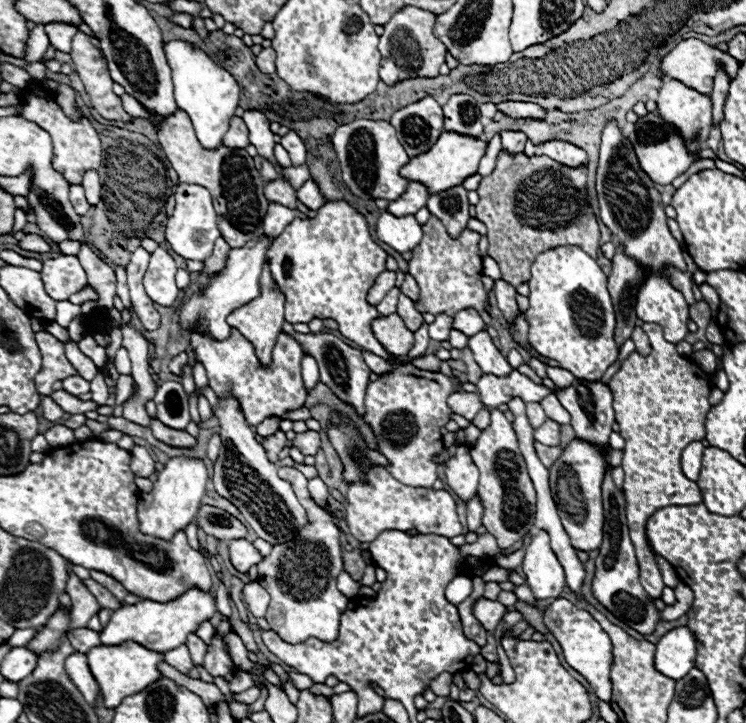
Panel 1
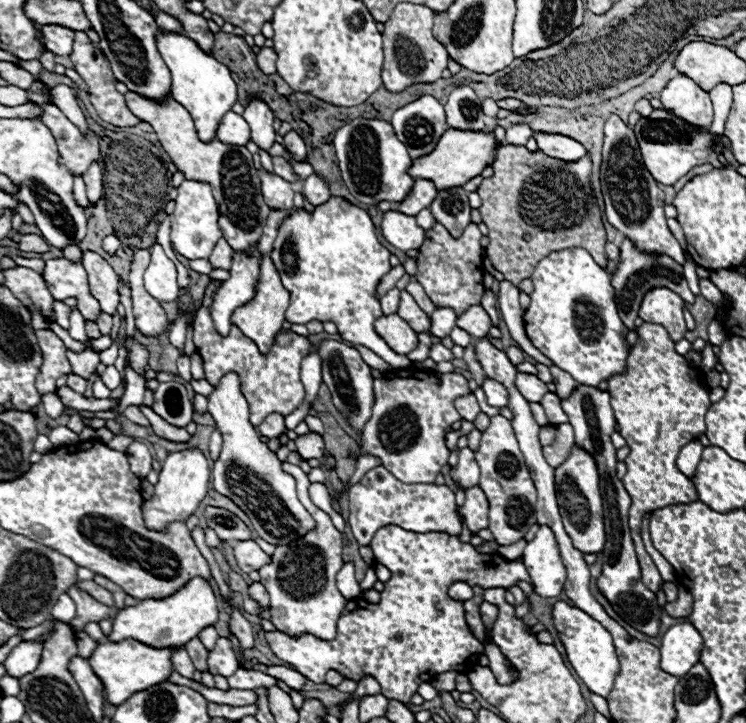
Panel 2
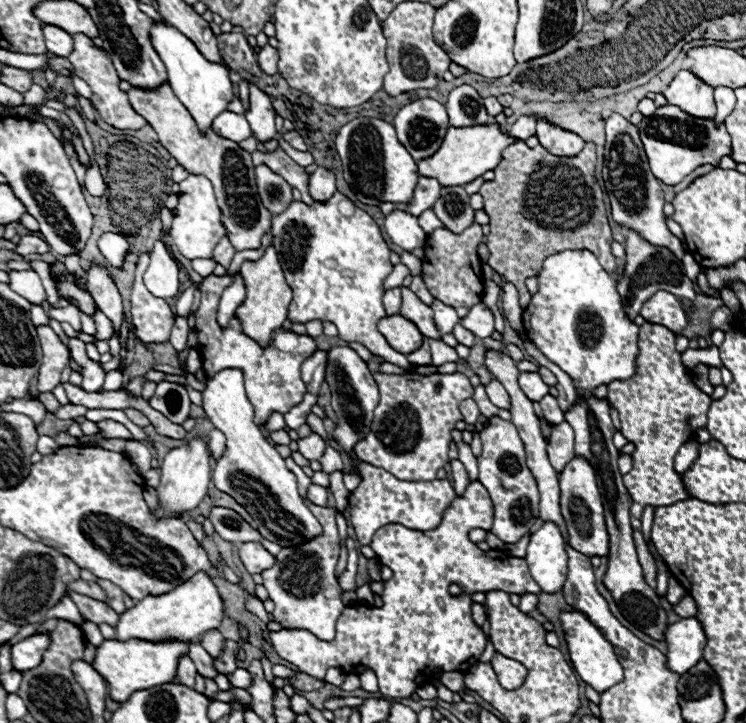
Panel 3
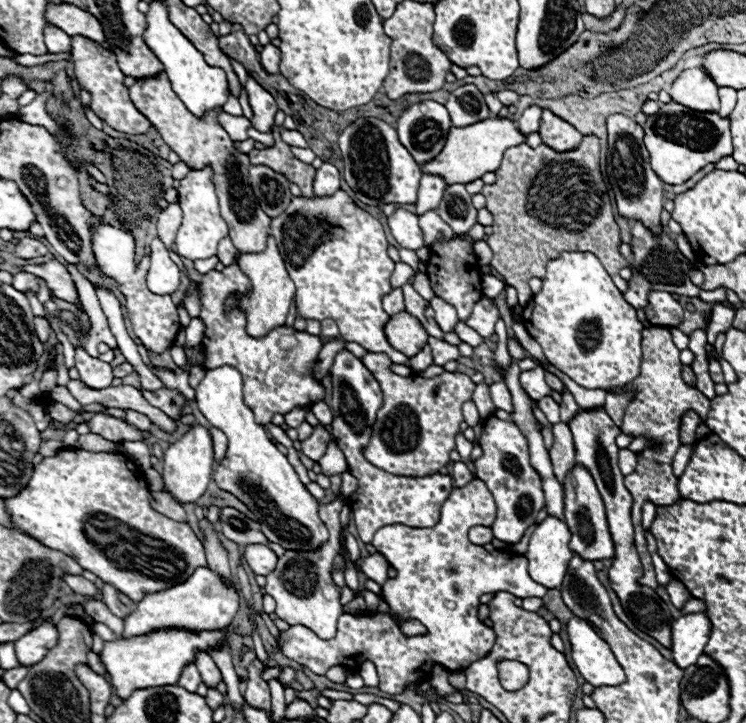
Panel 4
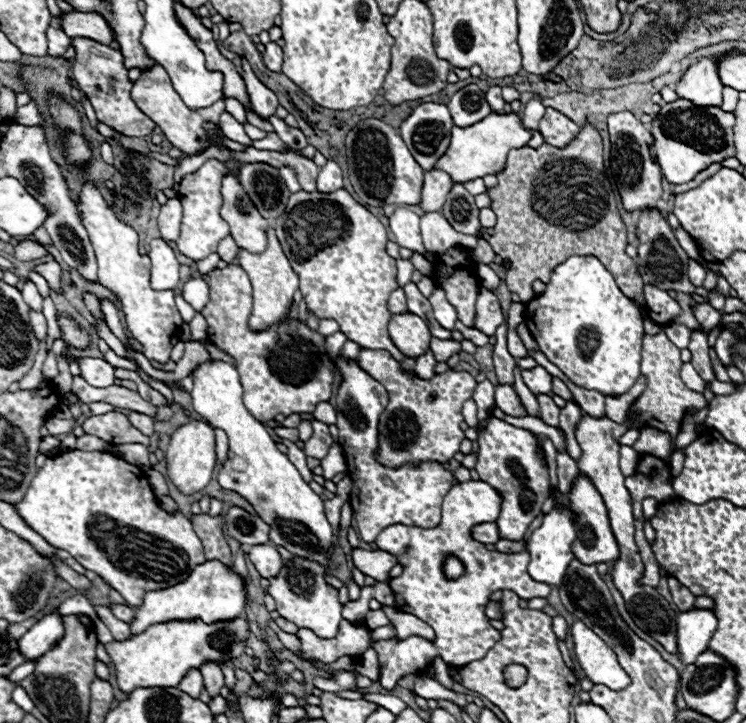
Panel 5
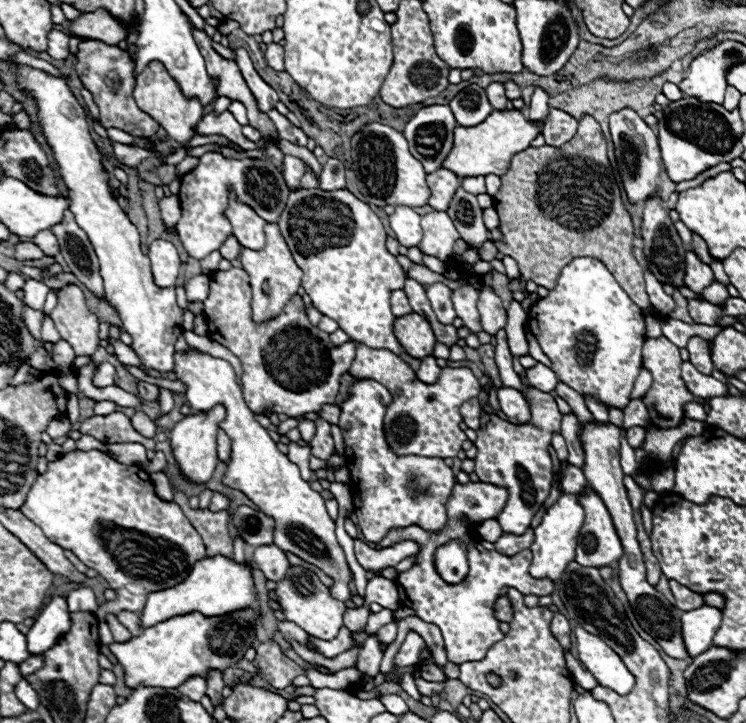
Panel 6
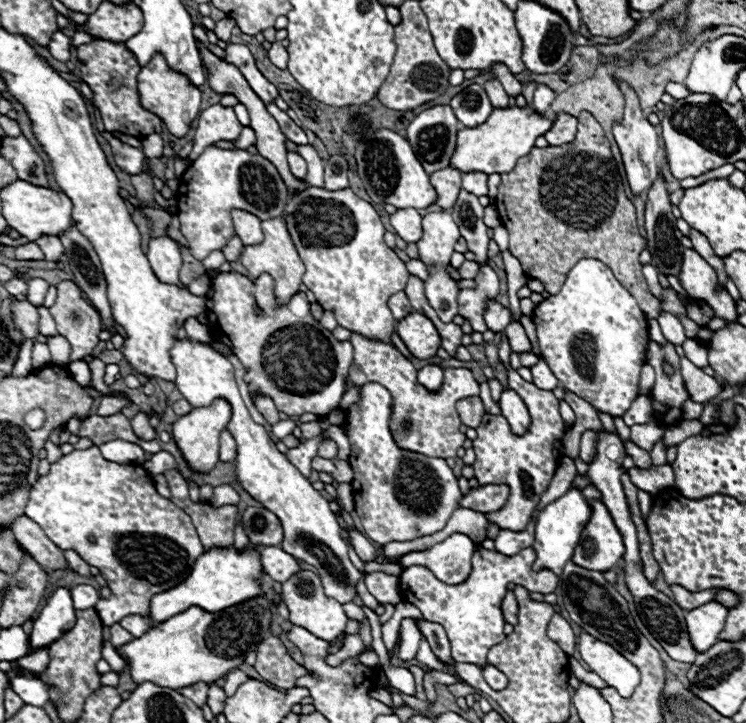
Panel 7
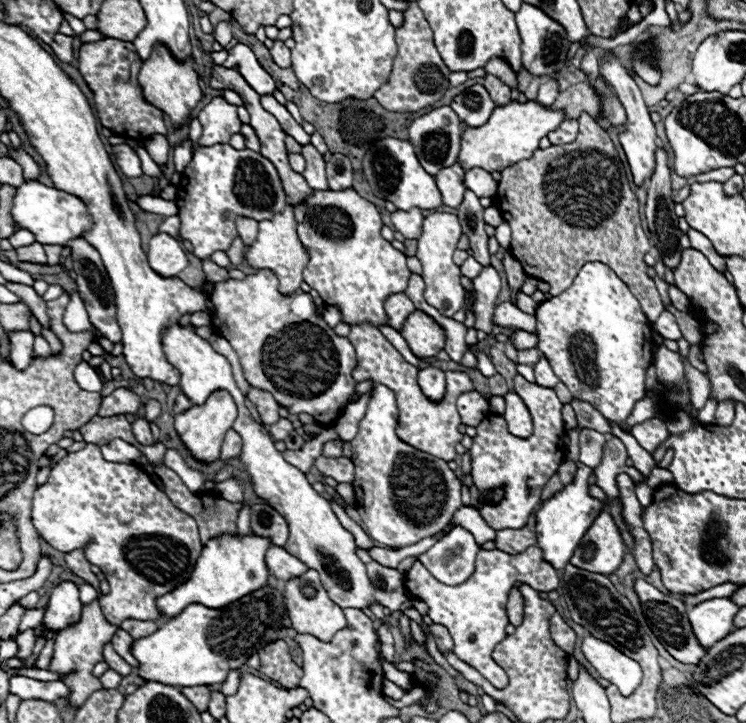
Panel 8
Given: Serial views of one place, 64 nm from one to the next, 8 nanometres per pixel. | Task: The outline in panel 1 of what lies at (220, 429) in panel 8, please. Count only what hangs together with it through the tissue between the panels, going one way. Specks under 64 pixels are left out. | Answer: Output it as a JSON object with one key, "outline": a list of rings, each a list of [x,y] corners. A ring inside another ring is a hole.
{"outline":[[[188,456],[170,458],[164,464],[164,470],[158,472],[158,480],[154,482],[152,492],[144,496],[140,494],[140,506],[138,506],[140,530],[144,530],[150,536],[172,538],[176,530],[186,528],[194,520],[200,508],[202,496],[206,494],[206,482],[208,482],[208,470],[204,460]]]}

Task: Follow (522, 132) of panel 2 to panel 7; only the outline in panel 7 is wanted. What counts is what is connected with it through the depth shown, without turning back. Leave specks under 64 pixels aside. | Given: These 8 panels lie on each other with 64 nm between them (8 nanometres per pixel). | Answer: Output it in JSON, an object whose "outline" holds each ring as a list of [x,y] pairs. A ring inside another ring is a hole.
{"outline":[[[538,84],[536,92],[534,92],[534,102],[532,102],[534,110],[540,110],[540,114],[550,114],[550,104],[552,104],[554,96],[556,94],[554,94],[554,90],[550,86]]]}

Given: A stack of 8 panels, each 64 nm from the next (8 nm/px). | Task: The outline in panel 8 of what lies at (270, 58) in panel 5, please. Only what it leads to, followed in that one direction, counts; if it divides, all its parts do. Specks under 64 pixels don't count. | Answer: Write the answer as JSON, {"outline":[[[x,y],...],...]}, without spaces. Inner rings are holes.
{"outline":[[[276,40],[274,46],[270,48],[270,54],[272,54],[272,60],[274,60],[280,68],[290,68],[290,66],[292,66],[292,52],[290,52],[290,48],[288,48],[284,42]]]}

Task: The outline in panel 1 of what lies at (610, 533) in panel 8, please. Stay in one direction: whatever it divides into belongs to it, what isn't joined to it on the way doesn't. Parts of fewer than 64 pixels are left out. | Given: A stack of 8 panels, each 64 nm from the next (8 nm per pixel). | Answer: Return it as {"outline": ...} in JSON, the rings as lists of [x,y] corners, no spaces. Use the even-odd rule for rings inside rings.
{"outline":[[[572,440],[570,446],[564,450],[564,454],[556,460],[554,466],[550,466],[552,474],[552,494],[556,498],[556,504],[564,510],[560,512],[562,526],[566,534],[570,536],[572,546],[582,552],[598,550],[602,544],[602,526],[604,526],[604,508],[602,508],[602,478],[606,470],[606,462],[612,466],[620,466],[622,462],[622,450],[608,450],[608,456],[604,458],[592,444]]]}

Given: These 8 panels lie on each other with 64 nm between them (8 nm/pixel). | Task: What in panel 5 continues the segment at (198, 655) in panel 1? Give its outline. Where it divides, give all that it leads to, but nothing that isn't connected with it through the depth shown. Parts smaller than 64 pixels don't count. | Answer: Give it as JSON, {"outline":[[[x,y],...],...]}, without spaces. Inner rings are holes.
{"outline":[[[210,662],[208,666],[202,666],[200,672],[202,672],[202,676],[204,676],[204,684],[206,684],[208,694],[210,694],[212,698],[218,696],[218,694],[220,694],[220,688],[224,686],[224,674],[222,674],[220,666],[216,666],[216,664]]]}

